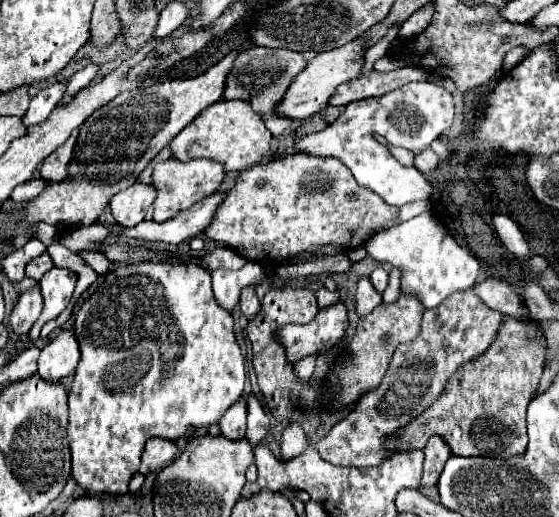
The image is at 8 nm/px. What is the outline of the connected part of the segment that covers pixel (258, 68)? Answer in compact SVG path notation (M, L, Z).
M258 46L250 48L236 58L236 64L230 70L228 80L226 80L224 98L226 100L234 100L234 98L248 100L252 104L252 108L264 118L264 124L272 132L272 136L282 136L284 132L290 132L294 120L278 118L278 114L274 114L274 106L278 106L278 102L282 102L282 94L286 94L286 86L290 86L290 82L298 76L298 72L302 68L306 68L306 60L302 54L298 54L294 50L258 48Z

